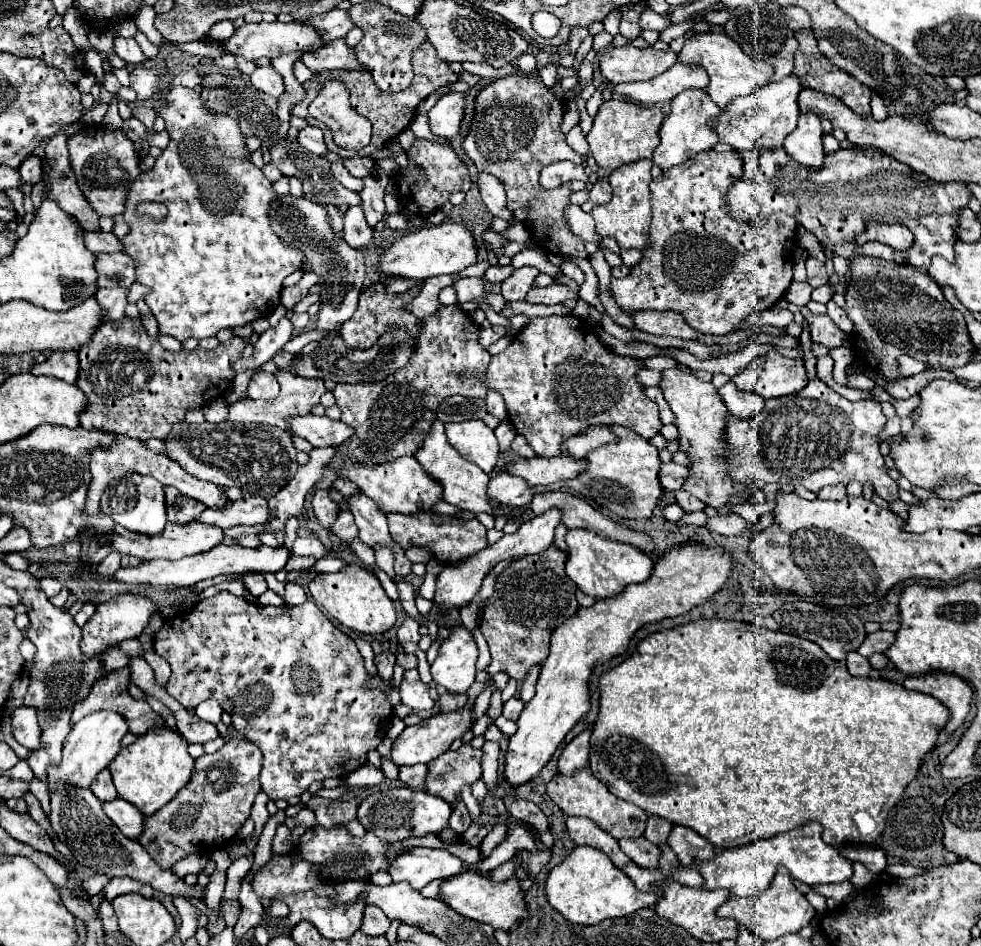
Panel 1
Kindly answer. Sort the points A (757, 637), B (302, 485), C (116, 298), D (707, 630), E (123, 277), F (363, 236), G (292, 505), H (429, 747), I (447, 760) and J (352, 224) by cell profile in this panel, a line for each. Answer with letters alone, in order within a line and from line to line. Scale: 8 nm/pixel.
A D
B G
C
E
F J
H
I

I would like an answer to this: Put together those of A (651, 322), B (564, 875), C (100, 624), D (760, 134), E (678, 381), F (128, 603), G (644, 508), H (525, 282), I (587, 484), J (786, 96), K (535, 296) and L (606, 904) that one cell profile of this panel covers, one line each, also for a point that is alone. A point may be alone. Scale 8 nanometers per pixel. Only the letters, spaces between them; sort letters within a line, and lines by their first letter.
A
B L
C F
D J
E
G I
H
K

